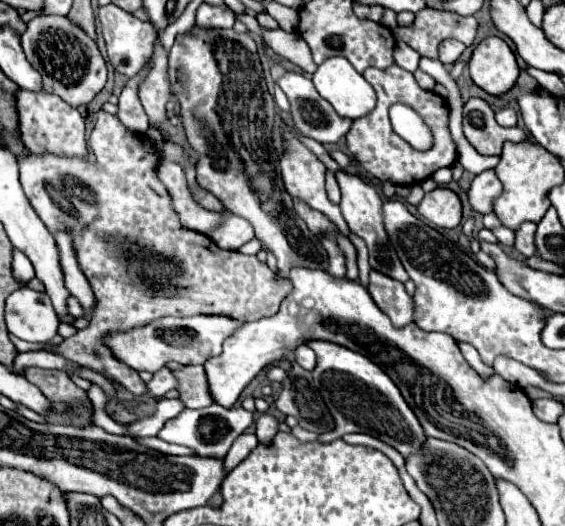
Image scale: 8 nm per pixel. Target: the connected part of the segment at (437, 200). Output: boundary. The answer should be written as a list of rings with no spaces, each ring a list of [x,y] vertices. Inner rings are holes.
[[[437,187],[429,191],[417,205],[417,209],[425,219],[429,219],[437,227],[453,229],[461,223],[461,211],[463,211],[461,199],[455,191],[447,187]]]

